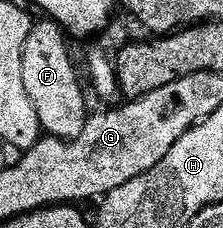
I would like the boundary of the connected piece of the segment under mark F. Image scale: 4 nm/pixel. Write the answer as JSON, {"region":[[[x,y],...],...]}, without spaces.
{"region":[[[36,20],[32,24],[29,39],[25,39],[25,51],[21,51],[21,79],[25,79],[25,92],[33,103],[33,111],[37,111],[40,130],[49,137],[73,141],[85,127],[89,108],[87,109],[87,101],[83,98],[79,73],[71,62],[68,38],[54,21],[42,20]]]}

